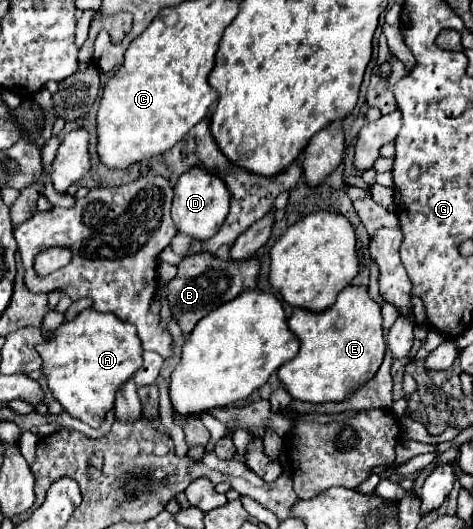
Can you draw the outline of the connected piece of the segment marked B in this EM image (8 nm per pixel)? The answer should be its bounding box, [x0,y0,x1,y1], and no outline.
[165,253,259,335]

